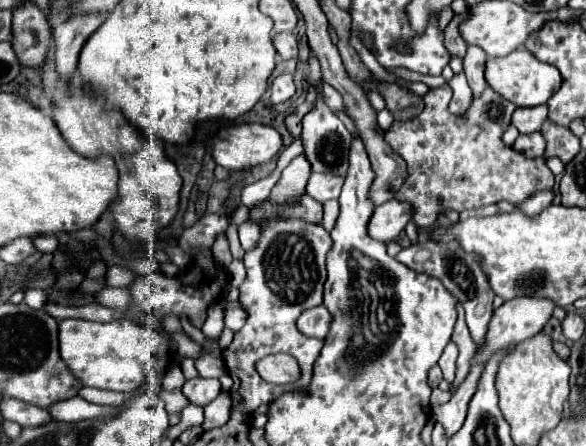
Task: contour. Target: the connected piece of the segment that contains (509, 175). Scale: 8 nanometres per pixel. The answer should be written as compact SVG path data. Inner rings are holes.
M434 88L424 96L424 110L410 122L394 122L384 140L408 164L408 178L396 198L414 206L414 222L420 228L434 224L444 210L470 210L488 206L500 200L518 204L536 190L552 188L554 174L546 168L546 158L528 159L511 146L502 144L502 134L512 122L516 106L500 94L486 88L484 96L476 98L468 114L454 116L448 110L452 88Z

